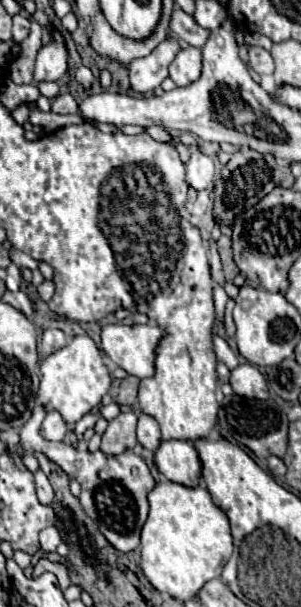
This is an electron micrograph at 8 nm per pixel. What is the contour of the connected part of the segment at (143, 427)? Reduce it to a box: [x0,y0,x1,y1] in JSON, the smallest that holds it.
[137,413,161,453]

